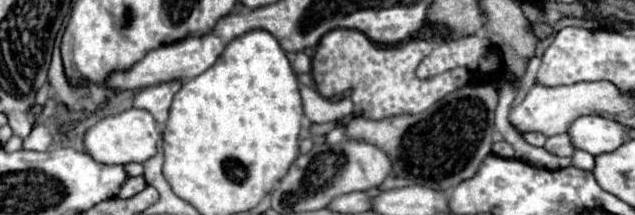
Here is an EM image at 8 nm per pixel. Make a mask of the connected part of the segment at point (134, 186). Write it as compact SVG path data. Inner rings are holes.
M129 177L129 179L125 181L125 185L121 187L119 197L121 197L121 199L133 197L135 193L139 193L139 191L141 191L141 189L145 189L145 187L147 187L147 183L145 183L145 179L143 179L143 177Z

